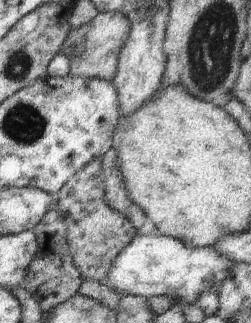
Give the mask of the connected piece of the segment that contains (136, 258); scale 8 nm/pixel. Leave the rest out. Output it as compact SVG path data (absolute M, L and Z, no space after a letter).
M137 234L131 243L115 256L111 271L103 283L119 297L123 295L145 299L166 297L180 304L195 305L199 292L207 288L217 288L233 264L225 256L217 254L212 246L187 248L179 240L162 234L156 236Z

